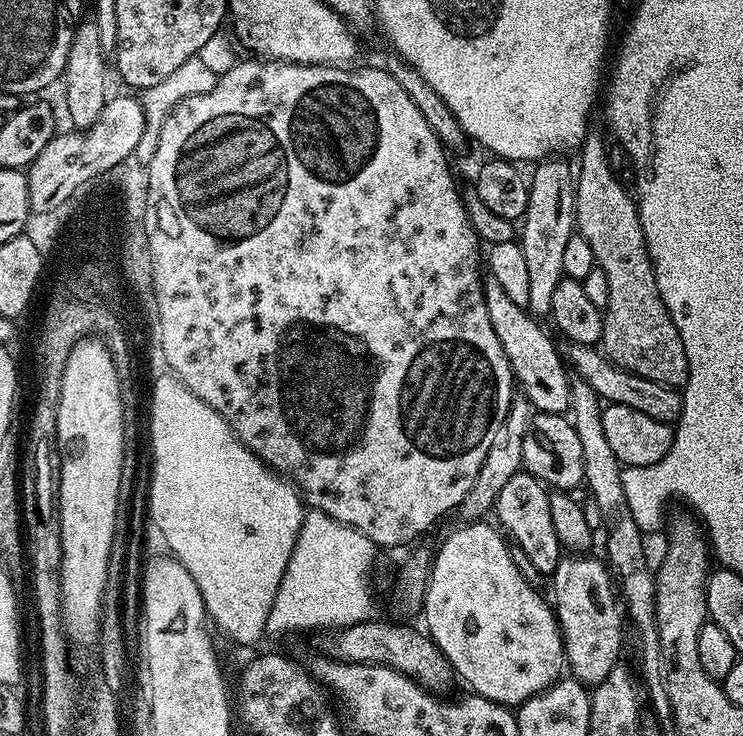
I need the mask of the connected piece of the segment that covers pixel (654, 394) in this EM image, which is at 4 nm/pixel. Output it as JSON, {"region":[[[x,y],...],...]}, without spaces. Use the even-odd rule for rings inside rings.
{"region":[[[578,344],[568,349],[570,350],[566,352],[566,356],[574,372],[574,367],[576,367],[578,374],[576,376],[579,377],[581,381],[589,384],[601,401],[607,402],[608,404],[630,406],[634,410],[638,410],[640,413],[646,414],[656,421],[667,424],[675,423],[676,420],[679,419],[682,396],[675,387],[655,384],[652,380],[635,376],[632,372],[626,372],[623,368],[616,367],[616,365],[604,355],[603,351],[597,350],[595,347]]]}

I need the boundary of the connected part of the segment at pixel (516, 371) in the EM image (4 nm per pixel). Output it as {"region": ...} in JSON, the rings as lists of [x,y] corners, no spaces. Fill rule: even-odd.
{"region":[[[490,274],[484,276],[484,297],[486,308],[490,310],[490,326],[494,326],[498,342],[502,342],[502,350],[506,354],[508,365],[512,367],[515,383],[522,396],[536,412],[567,413],[573,387],[570,379],[568,380],[569,369],[562,352],[556,349],[555,342],[544,333],[544,328],[540,325],[543,323],[532,316],[527,308],[519,308],[514,302],[510,302],[510,297],[502,291],[502,285]]]}

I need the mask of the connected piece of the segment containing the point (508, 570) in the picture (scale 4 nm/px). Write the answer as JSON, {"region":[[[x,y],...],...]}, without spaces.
{"region":[[[464,522],[461,528],[456,528],[444,541],[440,544],[440,549],[435,549],[432,557],[432,573],[428,579],[428,589],[424,595],[424,607],[422,609],[422,617],[424,616],[424,624],[427,635],[431,637],[433,643],[437,645],[442,655],[451,664],[451,670],[457,677],[460,676],[466,683],[472,687],[471,691],[477,696],[492,700],[495,704],[503,704],[505,706],[519,706],[524,704],[530,698],[534,698],[539,692],[545,692],[548,687],[555,684],[561,679],[562,669],[565,667],[564,658],[564,637],[560,634],[560,623],[556,620],[556,613],[553,605],[548,604],[540,597],[540,592],[535,587],[533,581],[520,572],[520,564],[518,560],[508,553],[510,544],[507,539],[495,527],[484,524],[488,522]]]}

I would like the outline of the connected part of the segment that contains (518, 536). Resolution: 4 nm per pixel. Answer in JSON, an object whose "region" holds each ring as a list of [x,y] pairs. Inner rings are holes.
{"region":[[[527,470],[516,472],[514,478],[510,478],[506,486],[502,486],[494,505],[494,516],[500,519],[499,527],[507,533],[515,547],[517,544],[524,551],[523,559],[531,564],[537,573],[551,574],[556,571],[562,558],[562,545],[558,534],[554,534],[554,517],[550,514],[550,492],[543,480]]]}

